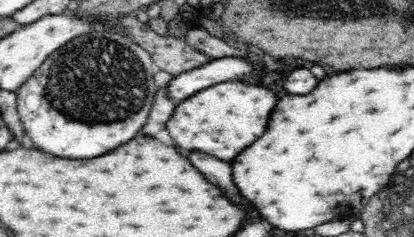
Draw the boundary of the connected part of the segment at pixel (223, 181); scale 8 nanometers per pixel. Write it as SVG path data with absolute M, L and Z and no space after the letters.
M186 153L186 157L204 173L204 177L218 185L222 191L226 191L224 195L236 203L242 201L238 187L234 187L234 179L232 179L232 165L224 163L220 159L212 159L210 155L202 155L202 153Z

